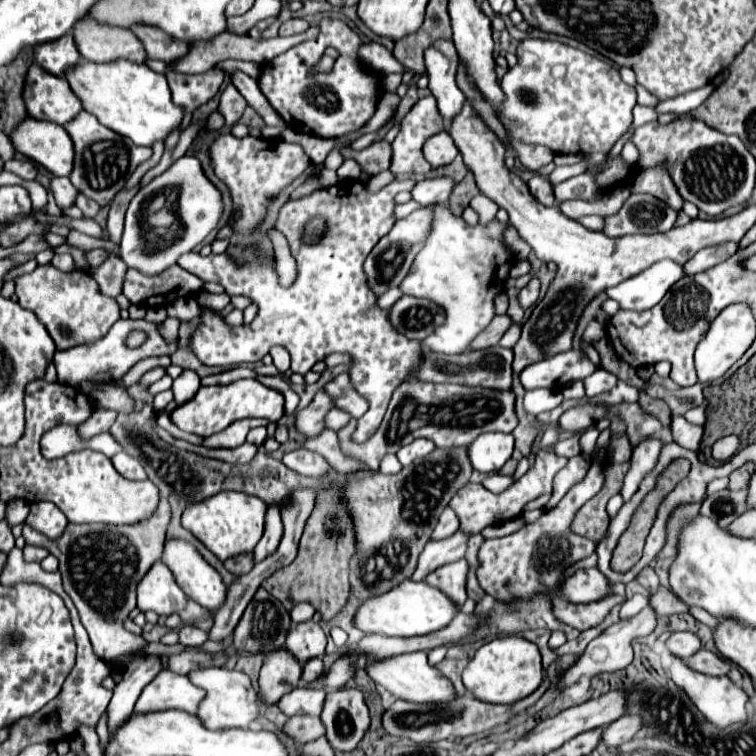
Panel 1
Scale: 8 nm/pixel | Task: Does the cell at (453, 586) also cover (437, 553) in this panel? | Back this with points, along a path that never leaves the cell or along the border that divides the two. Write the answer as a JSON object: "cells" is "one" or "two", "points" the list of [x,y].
{"cells":"two","points":[[424,581],[432,571],[436,571],[436,569],[444,565],[455,563],[464,558]]}

